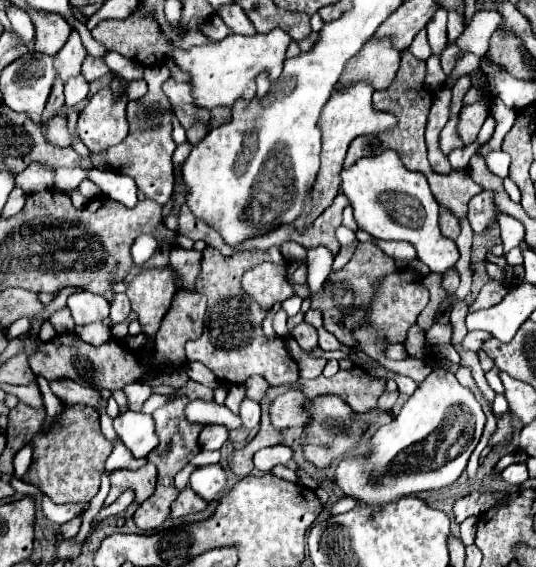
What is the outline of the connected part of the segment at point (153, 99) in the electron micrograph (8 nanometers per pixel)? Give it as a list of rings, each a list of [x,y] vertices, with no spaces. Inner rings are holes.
[[[165,64],[145,68],[145,80],[149,84],[147,94],[127,104],[127,122],[129,122],[127,138],[121,144],[111,146],[105,152],[91,154],[90,159],[93,165],[101,159],[111,167],[113,172],[119,171],[121,174],[131,176],[147,198],[153,198],[155,202],[163,206],[173,194],[171,156],[173,156],[173,150],[177,148],[171,138],[175,110],[171,110],[171,100],[167,98],[167,94],[163,94],[163,82],[169,80],[169,68]]]

